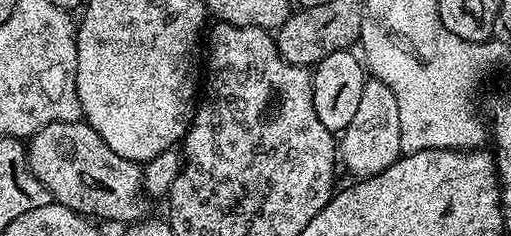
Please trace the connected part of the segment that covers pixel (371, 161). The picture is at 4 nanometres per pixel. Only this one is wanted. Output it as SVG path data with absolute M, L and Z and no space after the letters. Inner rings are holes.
M368 79L360 95L360 108L352 123L340 134L340 161L355 178L371 177L396 163L403 156L400 147L400 111L396 111L396 95L385 83Z

